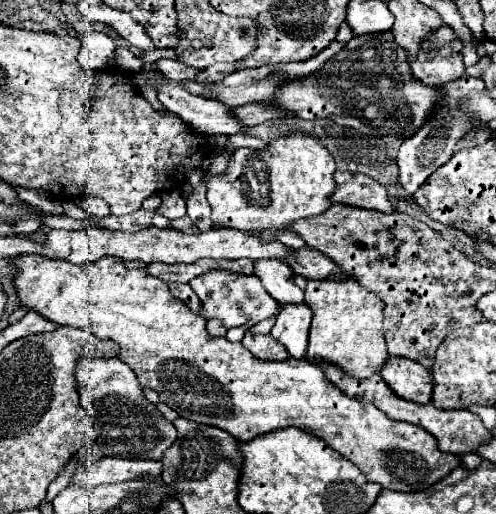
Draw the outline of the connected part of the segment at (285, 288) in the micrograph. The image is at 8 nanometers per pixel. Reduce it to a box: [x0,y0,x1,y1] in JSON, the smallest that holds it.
[253,260,303,304]

